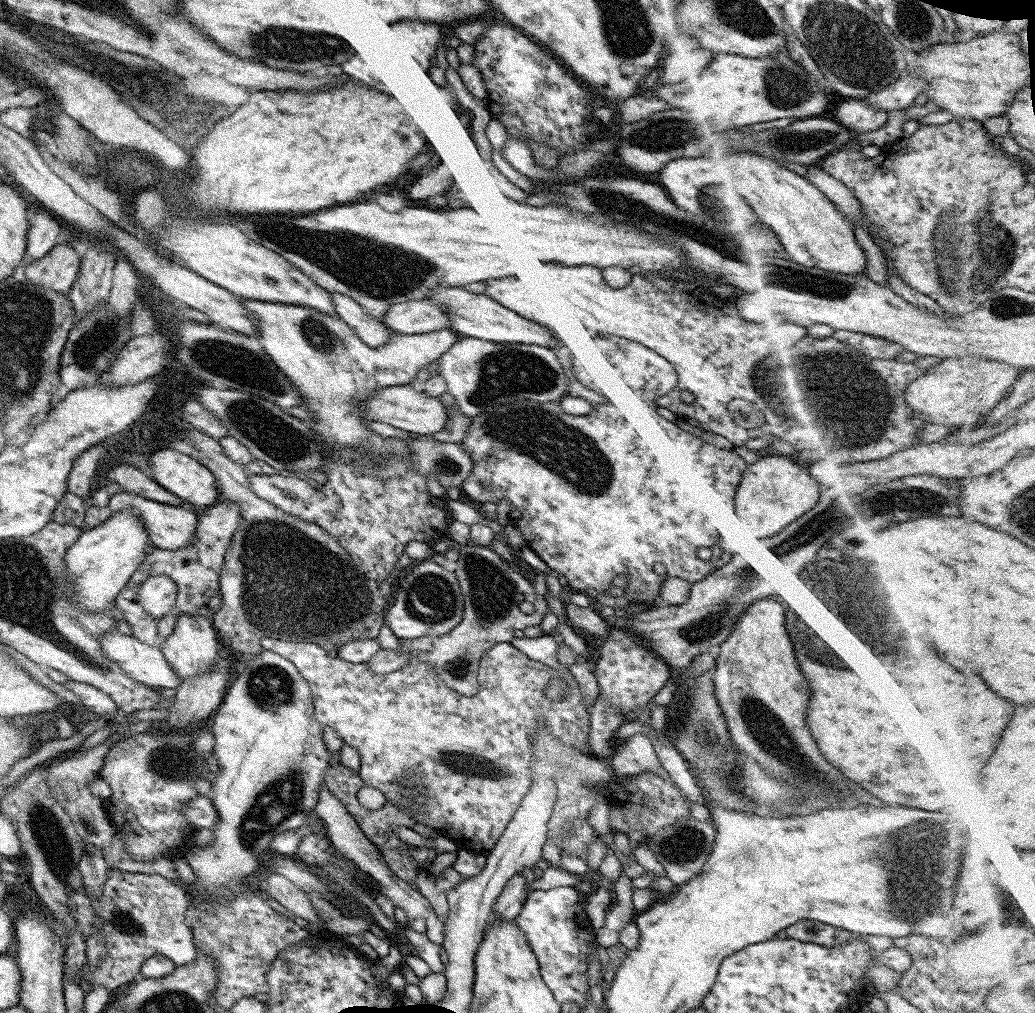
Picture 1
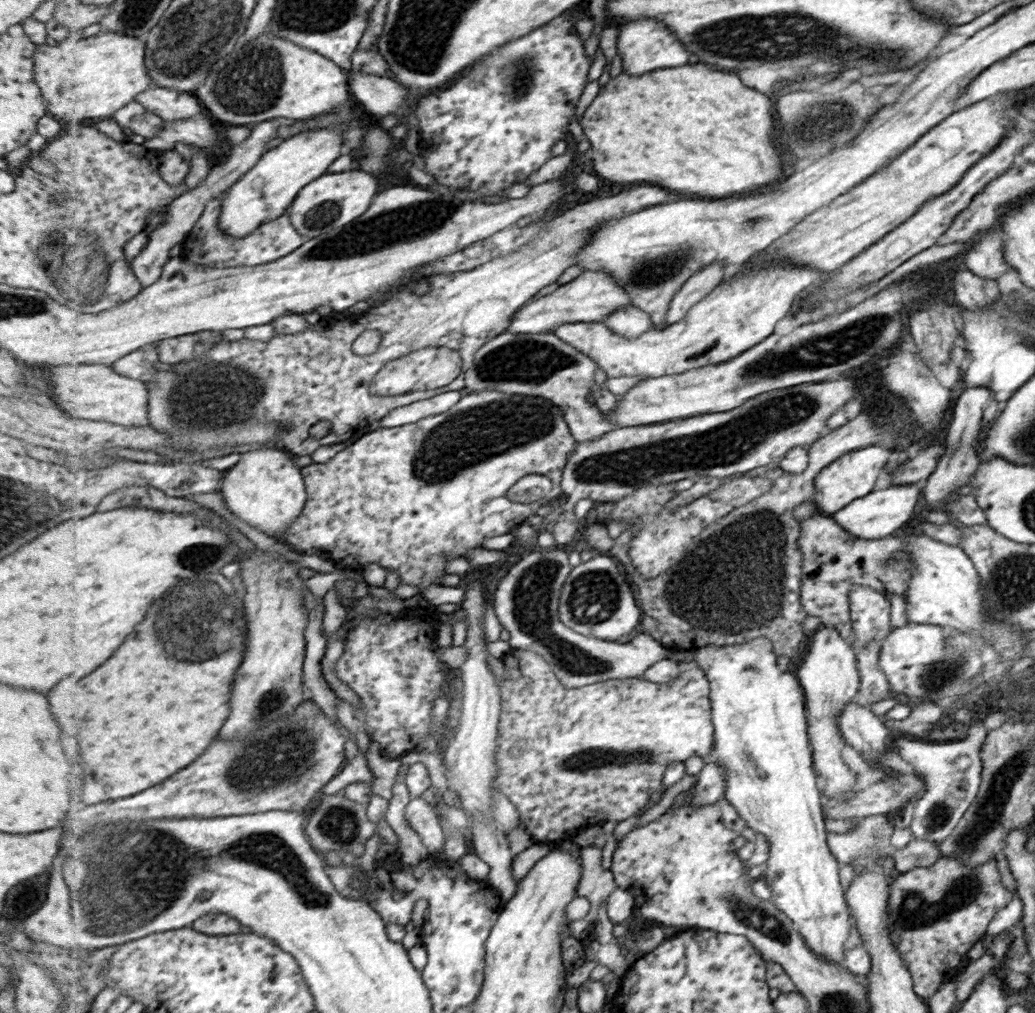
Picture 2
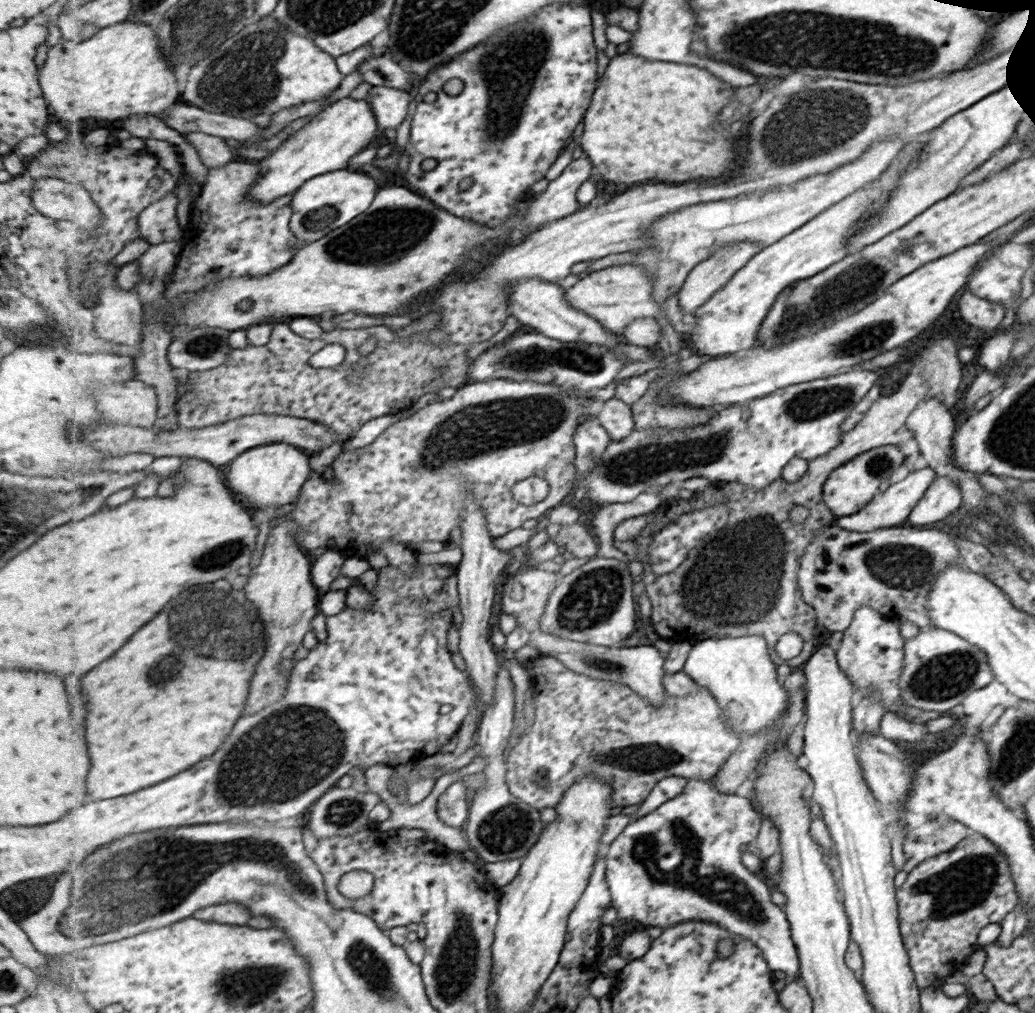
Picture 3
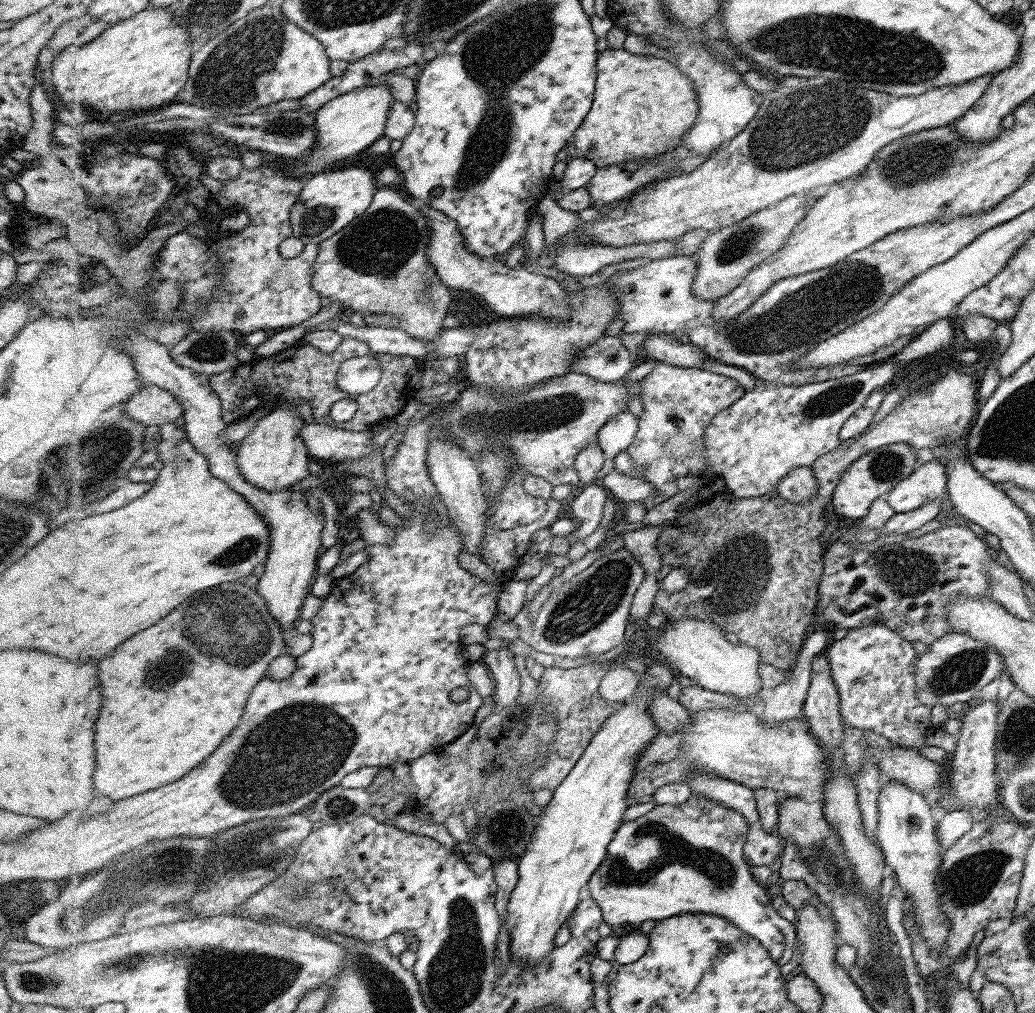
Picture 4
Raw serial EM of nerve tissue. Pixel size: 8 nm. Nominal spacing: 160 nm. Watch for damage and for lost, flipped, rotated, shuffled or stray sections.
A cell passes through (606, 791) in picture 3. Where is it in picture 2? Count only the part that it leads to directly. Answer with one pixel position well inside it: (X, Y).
(525, 987)

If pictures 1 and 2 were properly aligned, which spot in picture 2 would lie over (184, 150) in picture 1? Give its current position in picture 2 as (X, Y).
(834, 144)

